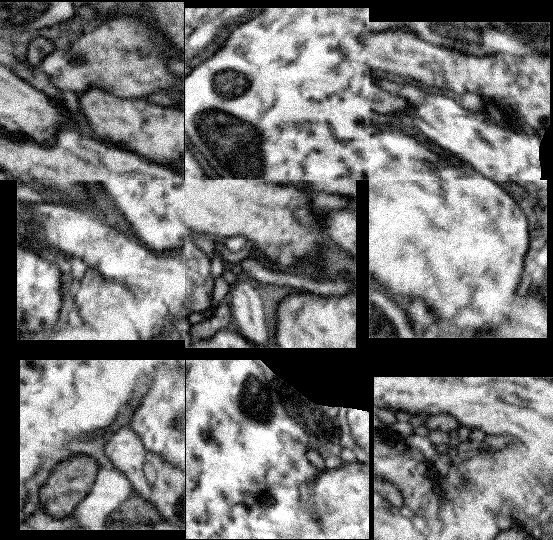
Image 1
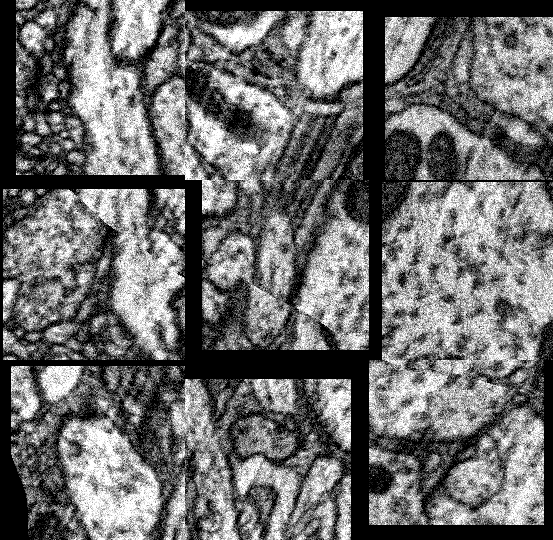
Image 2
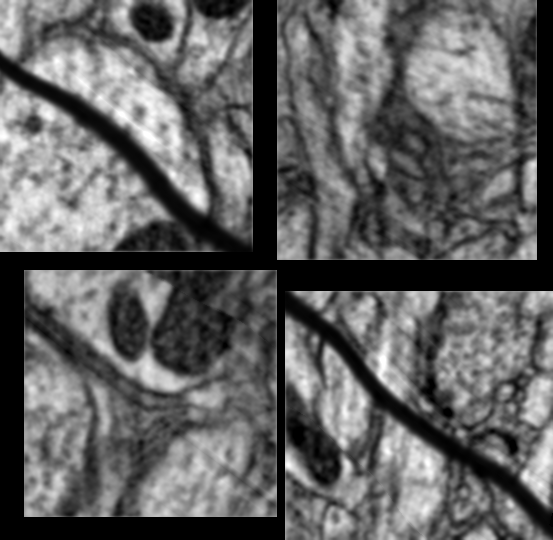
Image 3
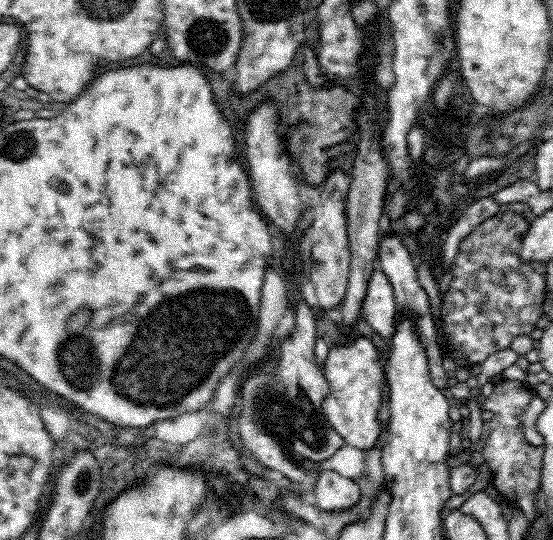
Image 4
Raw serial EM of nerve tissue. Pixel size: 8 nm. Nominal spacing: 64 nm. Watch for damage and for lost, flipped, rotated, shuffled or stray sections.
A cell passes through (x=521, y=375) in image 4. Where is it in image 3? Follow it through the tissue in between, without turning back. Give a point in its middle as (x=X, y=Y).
(x=495, y=419)

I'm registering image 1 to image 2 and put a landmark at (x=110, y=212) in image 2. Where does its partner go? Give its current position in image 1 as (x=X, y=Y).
(x=537, y=410)

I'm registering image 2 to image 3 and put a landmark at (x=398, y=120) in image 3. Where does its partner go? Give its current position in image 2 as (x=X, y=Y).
(x=164, y=461)

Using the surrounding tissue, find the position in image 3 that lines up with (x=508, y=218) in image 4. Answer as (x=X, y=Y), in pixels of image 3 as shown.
(x=491, y=235)

